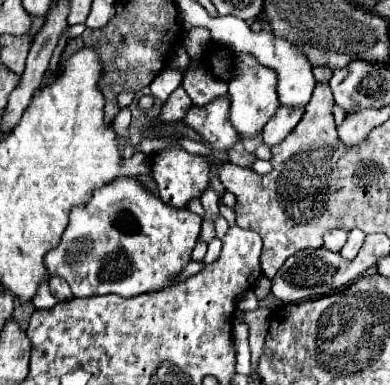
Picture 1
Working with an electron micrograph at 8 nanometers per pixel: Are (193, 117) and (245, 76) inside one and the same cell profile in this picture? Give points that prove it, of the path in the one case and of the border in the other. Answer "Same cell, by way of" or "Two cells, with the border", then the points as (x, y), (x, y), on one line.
Two cells, with the border (227, 94), (229, 94), (229, 98), (231, 98), (230, 121), (232, 122), (232, 125), (236, 128), (236, 131), (239, 133), (240, 137)

